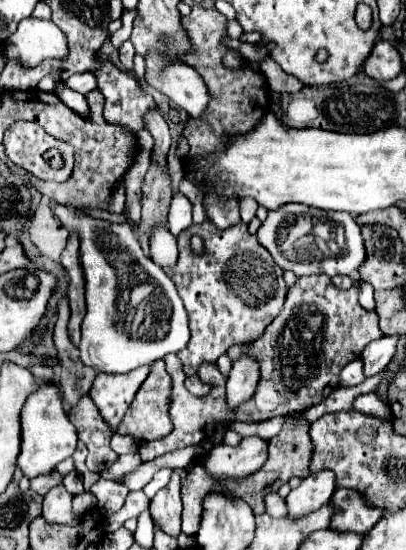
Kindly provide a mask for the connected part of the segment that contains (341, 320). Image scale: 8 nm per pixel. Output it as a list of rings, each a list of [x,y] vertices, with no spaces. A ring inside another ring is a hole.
[[[308,275],[300,277],[294,287],[288,289],[286,303],[282,307],[282,313],[266,327],[266,333],[254,341],[254,345],[234,345],[232,347],[232,359],[236,359],[242,353],[250,353],[258,357],[262,365],[262,379],[256,387],[256,393],[246,403],[228,409],[228,421],[266,421],[268,417],[284,416],[294,412],[302,412],[312,405],[316,405],[324,397],[328,397],[338,387],[338,373],[342,367],[346,367],[348,361],[354,361],[354,357],[360,357],[362,349],[374,341],[376,337],[382,337],[382,331],[378,327],[378,315],[376,311],[366,311],[358,303],[358,291],[356,287],[342,291],[332,285],[330,277],[326,275]]]

